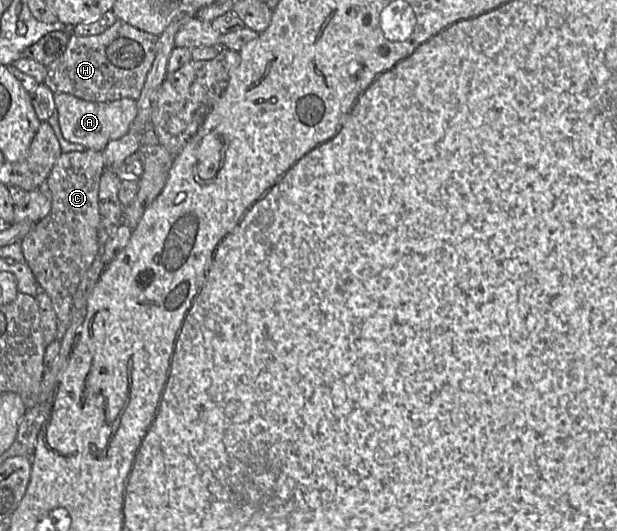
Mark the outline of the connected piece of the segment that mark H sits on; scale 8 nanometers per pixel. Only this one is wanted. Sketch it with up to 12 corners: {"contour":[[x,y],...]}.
{"contour":[[117,20],[72,34],[43,84],[137,100],[159,37]]}

